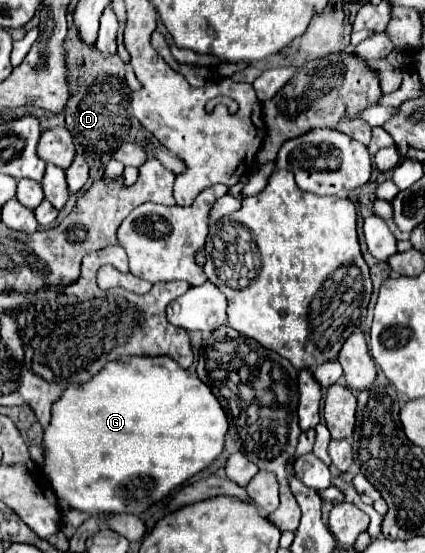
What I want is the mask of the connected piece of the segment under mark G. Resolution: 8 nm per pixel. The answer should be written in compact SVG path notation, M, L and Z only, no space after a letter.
M139 356L117 358L115 362L107 362L107 366L103 366L103 370L99 374L95 374L95 378L91 378L91 382L83 382L83 386L71 386L71 390L65 390L61 394L61 398L55 402L55 406L51 408L51 422L43 428L43 442L41 442L43 474L49 480L51 488L55 490L57 498L63 500L67 504L67 508L71 508L71 510L81 510L81 512L87 512L97 518L105 518L111 514L141 516L147 508L151 508L153 504L167 498L173 488L187 482L191 476L201 472L205 466L209 466L221 454L227 428L229 428L227 418L223 414L223 408L219 406L219 400L213 396L213 392L199 378L189 376L187 370L183 370L173 358L163 358L163 356L159 356L159 358L139 358Z

